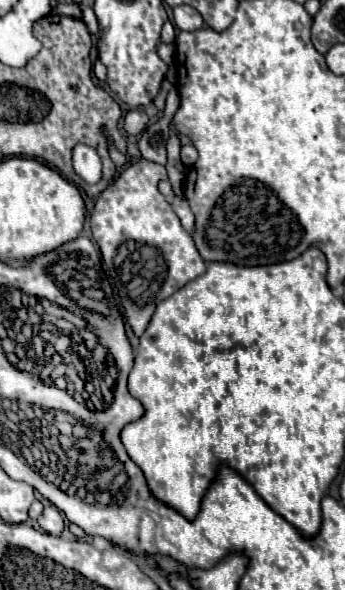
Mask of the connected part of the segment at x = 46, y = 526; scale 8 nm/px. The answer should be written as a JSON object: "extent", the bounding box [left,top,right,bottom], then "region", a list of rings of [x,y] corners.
{"extent":[38,506,64,536],"region":[[[54,506],[44,508],[44,512],[38,518],[38,524],[40,524],[40,528],[44,532],[48,532],[52,536],[60,536],[62,534],[62,528],[64,528],[64,520],[62,520],[58,508],[54,508]]]}

